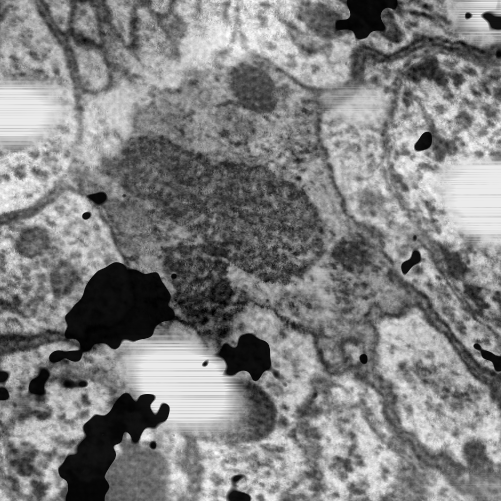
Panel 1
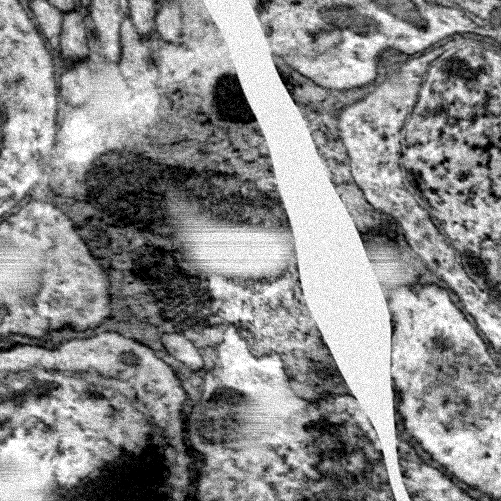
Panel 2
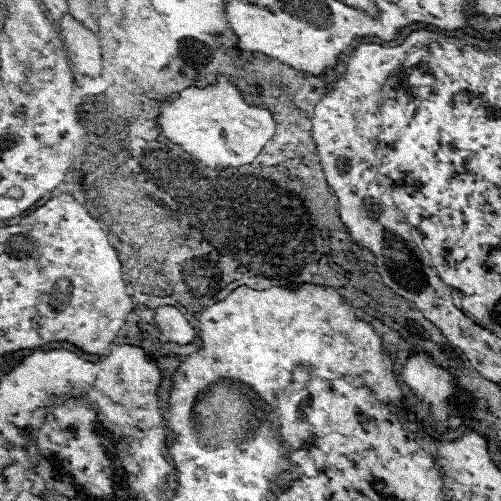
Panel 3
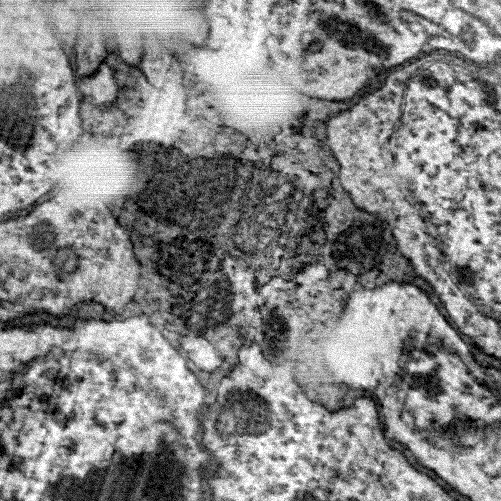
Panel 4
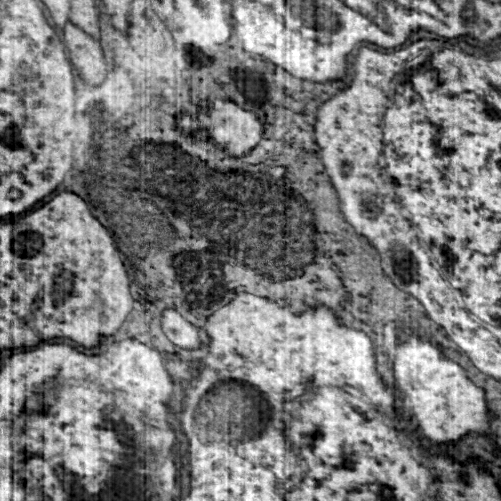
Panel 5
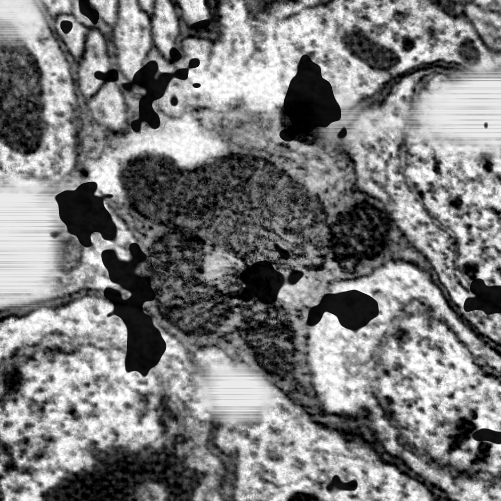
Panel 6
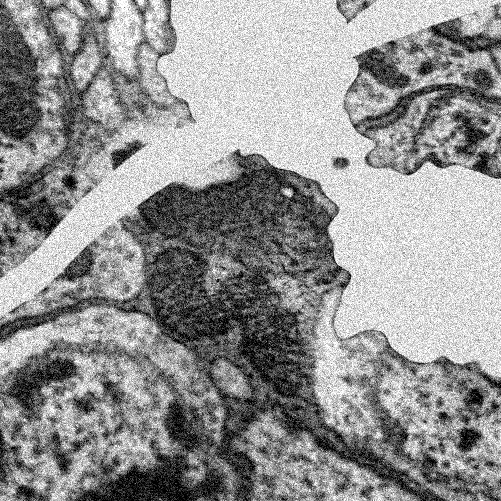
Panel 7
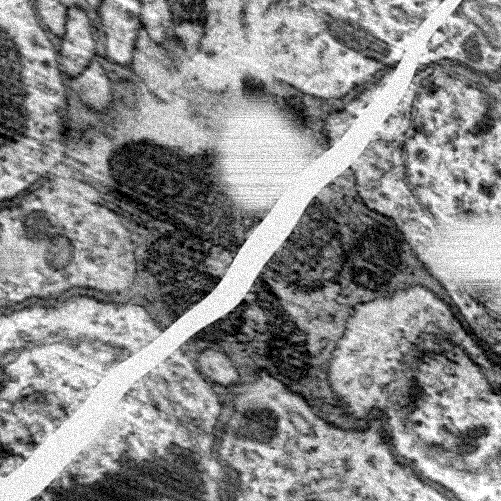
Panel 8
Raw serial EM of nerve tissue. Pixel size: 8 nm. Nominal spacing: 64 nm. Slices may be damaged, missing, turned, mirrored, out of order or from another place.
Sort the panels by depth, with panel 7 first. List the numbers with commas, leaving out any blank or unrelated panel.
7, 6, 8, 4, 2, 1, 5, 3

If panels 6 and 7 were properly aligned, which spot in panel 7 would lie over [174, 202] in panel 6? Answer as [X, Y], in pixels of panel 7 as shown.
[184, 217]

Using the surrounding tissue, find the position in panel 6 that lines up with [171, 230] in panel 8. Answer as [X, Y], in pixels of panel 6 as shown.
[174, 233]

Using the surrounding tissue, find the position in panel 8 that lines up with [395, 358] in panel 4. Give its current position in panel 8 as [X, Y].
[409, 371]

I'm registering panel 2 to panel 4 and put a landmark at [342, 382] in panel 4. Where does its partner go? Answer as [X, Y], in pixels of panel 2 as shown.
[324, 389]

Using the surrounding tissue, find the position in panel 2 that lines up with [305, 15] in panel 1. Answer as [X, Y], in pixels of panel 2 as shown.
[317, 10]

